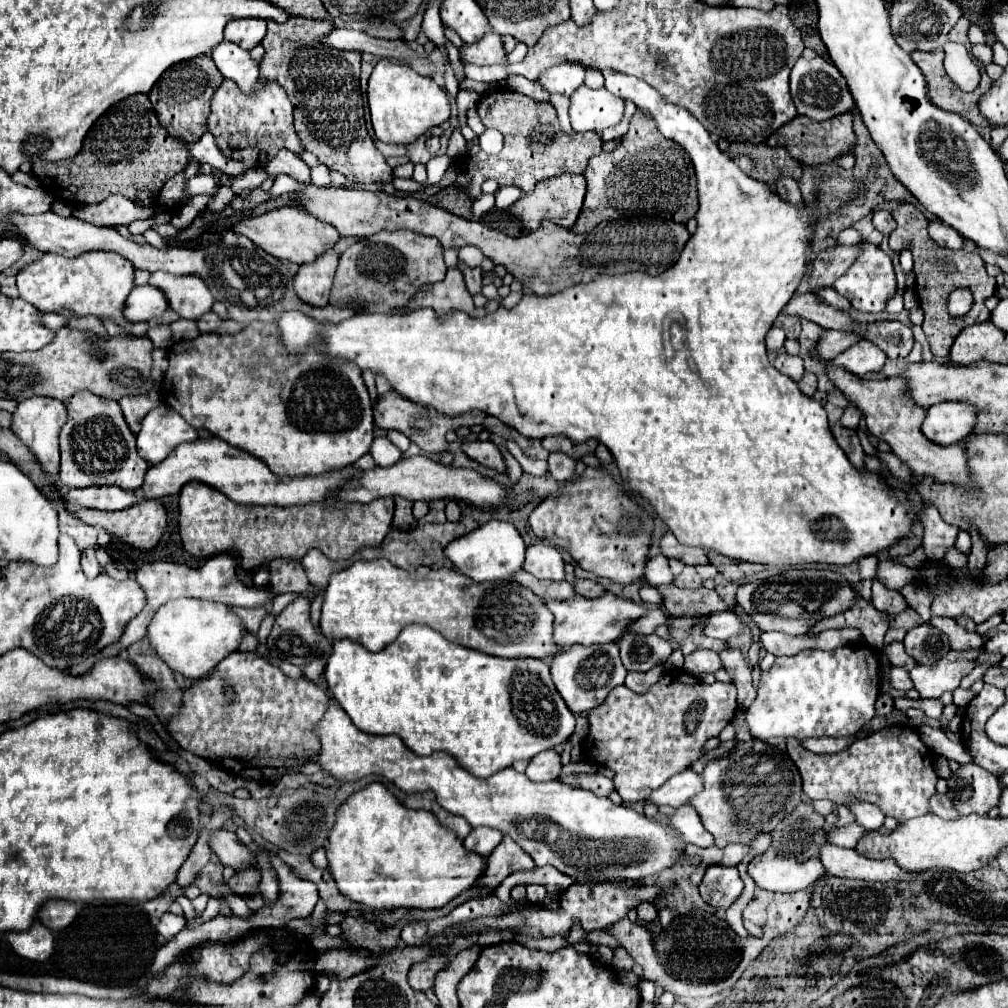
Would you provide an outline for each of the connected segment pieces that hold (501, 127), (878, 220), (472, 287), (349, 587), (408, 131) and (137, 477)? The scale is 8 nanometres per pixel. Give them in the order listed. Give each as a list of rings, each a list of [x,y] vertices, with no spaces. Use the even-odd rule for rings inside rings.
[[[498,89],[478,101],[478,115],[486,127],[498,129],[504,135],[504,147],[498,155],[464,155],[458,157],[458,169],[470,179],[464,187],[472,199],[480,197],[480,185],[486,179],[496,179],[500,185],[516,185],[524,193],[532,193],[540,179],[562,173],[584,173],[590,157],[602,151],[602,139],[594,131],[566,135],[556,119],[550,103],[534,101],[512,89]]]
[[[876,209],[876,211],[872,213],[872,223],[874,223],[874,227],[876,227],[878,231],[882,231],[884,235],[890,235],[890,233],[894,231],[894,227],[896,227],[894,217],[892,217],[890,211],[886,211],[886,209]]]
[[[458,263],[458,269],[462,271],[464,279],[466,279],[466,285],[468,285],[468,291],[470,293],[480,293],[480,287],[482,287],[482,269],[480,267],[468,267],[464,263]]]
[[[388,559],[376,561],[356,561],[348,569],[334,571],[330,575],[328,587],[324,589],[320,631],[328,639],[350,639],[358,641],[368,651],[380,651],[398,637],[398,633],[410,625],[428,625],[448,641],[476,649],[496,657],[536,657],[544,659],[546,655],[556,655],[560,647],[552,641],[552,613],[542,605],[542,599],[536,597],[530,589],[522,587],[516,581],[486,581],[476,583],[470,577],[458,573],[450,567],[440,567],[428,573],[428,577],[416,579],[408,571],[392,565]]]
[[[380,59],[368,81],[368,103],[372,129],[378,141],[410,145],[430,127],[442,125],[450,117],[450,103],[446,93],[430,79],[422,77],[408,65]]]
[[[82,391],[66,401],[66,411],[68,421],[60,429],[60,483],[66,487],[118,485],[126,491],[140,489],[148,463],[136,453],[136,435],[126,425],[120,405]]]

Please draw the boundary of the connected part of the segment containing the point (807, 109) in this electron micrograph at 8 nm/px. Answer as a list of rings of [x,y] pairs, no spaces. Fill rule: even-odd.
[[[804,49],[800,59],[794,63],[790,73],[790,93],[798,115],[806,115],[814,121],[824,121],[854,109],[854,99],[842,73],[834,65],[824,61],[820,55],[816,55],[812,49]]]

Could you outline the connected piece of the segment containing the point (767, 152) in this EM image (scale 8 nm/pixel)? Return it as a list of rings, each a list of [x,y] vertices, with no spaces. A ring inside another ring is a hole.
[[[734,143],[730,153],[732,155],[738,155],[738,153],[750,155],[756,163],[752,177],[762,183],[768,183],[768,185],[774,185],[782,175],[788,175],[796,181],[800,181],[800,177],[802,177],[800,161],[790,157],[790,153],[784,151],[784,147],[770,147],[766,143],[762,143],[762,145]]]

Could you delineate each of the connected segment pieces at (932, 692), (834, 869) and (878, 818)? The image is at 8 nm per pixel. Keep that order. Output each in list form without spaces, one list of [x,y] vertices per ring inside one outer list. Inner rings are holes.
[[[950,651],[936,665],[916,665],[910,671],[914,689],[922,699],[938,699],[942,693],[958,689],[962,677],[976,667],[974,661],[980,653],[982,651]]]
[[[822,845],[822,849],[818,849],[818,859],[822,861],[826,873],[836,877],[846,877],[846,879],[896,881],[896,879],[914,877],[914,873],[900,869],[894,861],[868,859],[854,849],[844,849],[836,845]]]
[[[848,801],[846,807],[850,809],[850,813],[856,817],[856,823],[866,827],[866,829],[880,829],[884,823],[884,813],[866,801]]]

